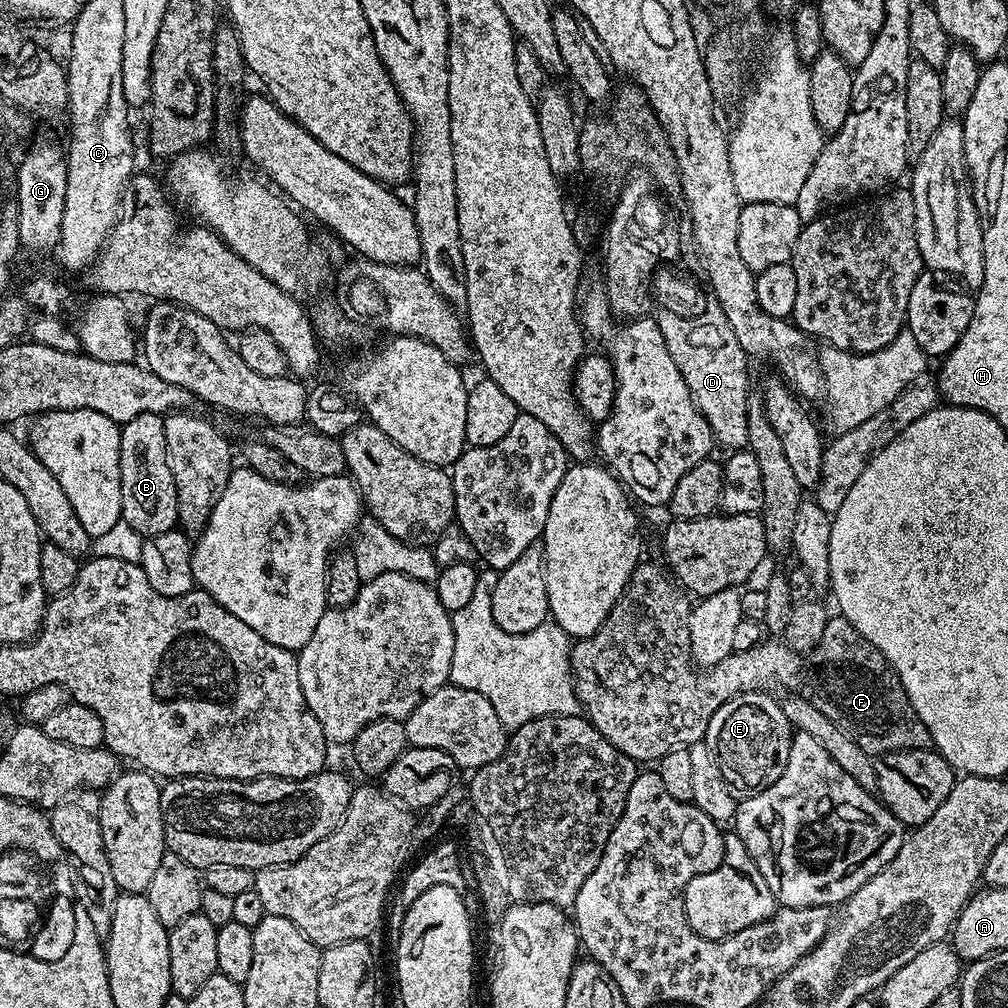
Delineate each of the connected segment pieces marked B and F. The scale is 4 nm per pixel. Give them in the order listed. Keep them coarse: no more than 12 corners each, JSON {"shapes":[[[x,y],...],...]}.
{"shapes":[[[161,414],[120,429],[122,519],[145,538],[178,524]],[[637,564],[572,645],[583,715],[631,760],[788,688],[873,758],[928,748],[888,659],[839,614],[692,672],[689,593]]]}

